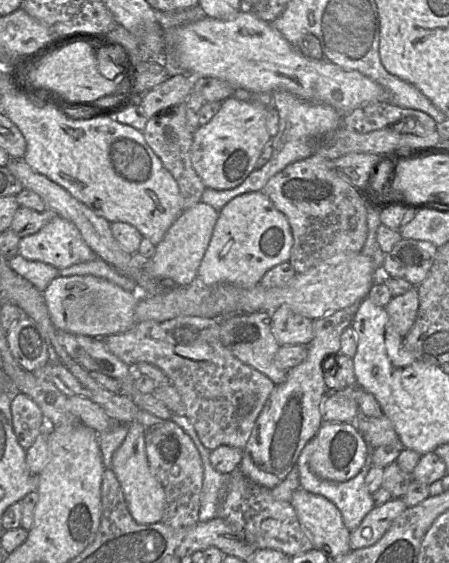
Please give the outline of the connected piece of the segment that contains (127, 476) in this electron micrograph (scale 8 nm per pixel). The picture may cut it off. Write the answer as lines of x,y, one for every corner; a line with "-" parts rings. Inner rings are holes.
132,421
128,424
128,433
121,446
114,452
110,469
121,485
132,518
138,524
149,525
160,522
165,510
165,491
150,470
144,427
140,423

